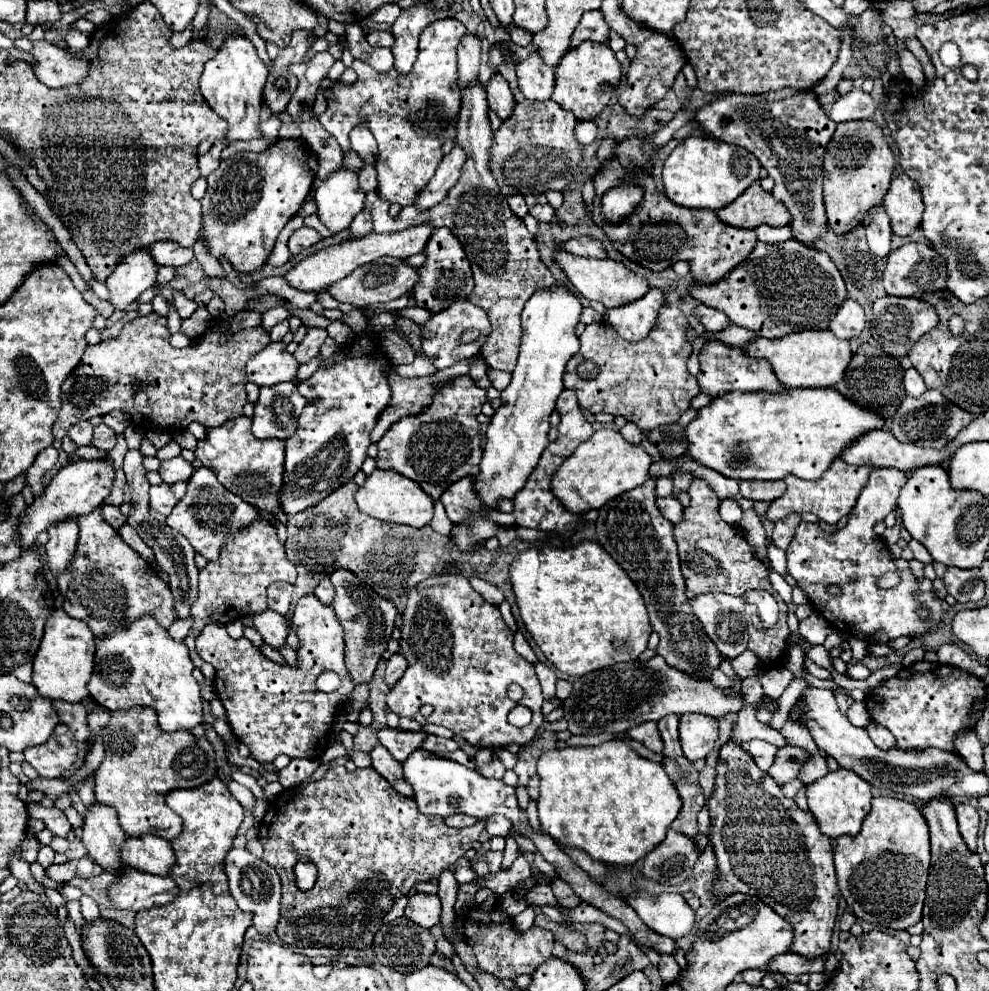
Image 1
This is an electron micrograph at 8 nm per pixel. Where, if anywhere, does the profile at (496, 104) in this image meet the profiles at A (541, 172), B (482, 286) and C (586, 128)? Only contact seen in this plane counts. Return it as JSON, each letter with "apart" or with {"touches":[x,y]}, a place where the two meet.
{"A":{"touches":[511,113]},"B":{"touches":[486,98]},"C":"apart"}

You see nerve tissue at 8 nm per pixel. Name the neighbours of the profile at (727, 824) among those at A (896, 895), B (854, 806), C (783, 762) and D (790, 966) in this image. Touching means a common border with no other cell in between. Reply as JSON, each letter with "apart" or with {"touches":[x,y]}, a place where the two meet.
{"A":{"touches":[834,868]},"B":{"touches":[819,826]},"C":{"touches":[773,779]},"D":{"touches":[804,955]}}

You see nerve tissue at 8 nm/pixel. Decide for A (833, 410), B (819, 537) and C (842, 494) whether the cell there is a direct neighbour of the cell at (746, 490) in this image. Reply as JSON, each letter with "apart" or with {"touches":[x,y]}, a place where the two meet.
{"A":{"touches":[761,480]},"B":"apart","C":{"touches":[783,492]}}

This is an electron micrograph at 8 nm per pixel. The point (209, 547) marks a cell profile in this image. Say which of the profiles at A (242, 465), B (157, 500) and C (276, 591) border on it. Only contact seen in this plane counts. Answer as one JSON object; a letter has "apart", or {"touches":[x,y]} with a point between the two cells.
{"A":{"touches":[231,491]},"B":{"touches":[172,509]},"C":"apart"}

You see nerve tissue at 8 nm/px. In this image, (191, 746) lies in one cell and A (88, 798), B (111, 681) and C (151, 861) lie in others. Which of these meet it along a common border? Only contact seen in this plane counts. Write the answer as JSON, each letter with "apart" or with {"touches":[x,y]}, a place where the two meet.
{"A":{"touches":[93,789]},"B":{"touches":[156,718]},"C":{"touches":[150,833]}}

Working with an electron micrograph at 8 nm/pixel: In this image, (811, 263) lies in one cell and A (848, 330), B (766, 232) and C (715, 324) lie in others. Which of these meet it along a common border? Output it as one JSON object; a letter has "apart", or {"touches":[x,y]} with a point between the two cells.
{"A":{"touches":[836,313]},"B":{"touches":[774,243]},"C":{"touches":[718,310]}}

